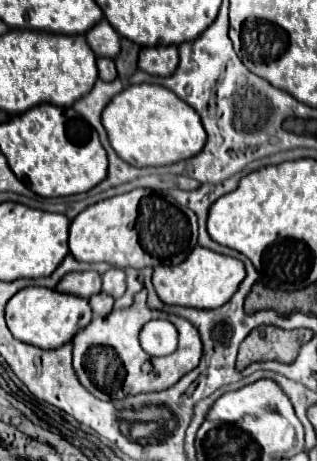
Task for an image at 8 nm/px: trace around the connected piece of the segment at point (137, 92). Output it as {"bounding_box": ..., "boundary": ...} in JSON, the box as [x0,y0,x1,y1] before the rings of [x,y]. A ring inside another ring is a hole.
{"bounding_box":[101,83,207,167],"boundary":[[[153,83],[129,85],[117,93],[103,109],[101,123],[117,155],[135,167],[171,165],[193,157],[203,149],[207,139],[195,109],[181,101],[173,91]]]}

